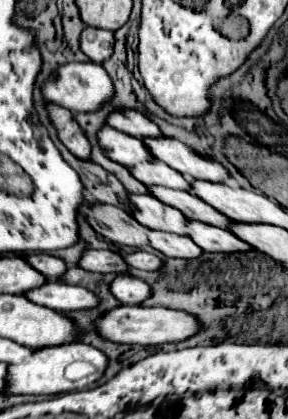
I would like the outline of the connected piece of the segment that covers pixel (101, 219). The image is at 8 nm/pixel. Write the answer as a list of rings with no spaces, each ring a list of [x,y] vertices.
[[[97,204],[93,206],[93,212],[87,216],[87,220],[97,234],[105,236],[115,244],[125,244],[135,248],[147,246],[147,236],[151,230],[145,228],[143,224],[137,224],[137,220],[123,208]]]

